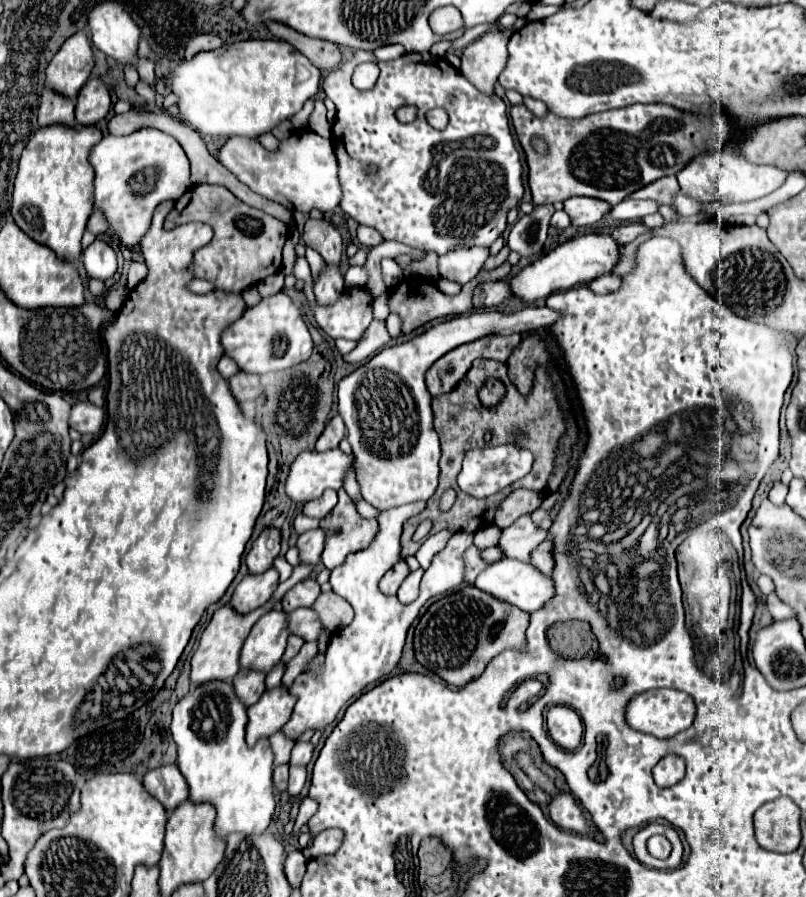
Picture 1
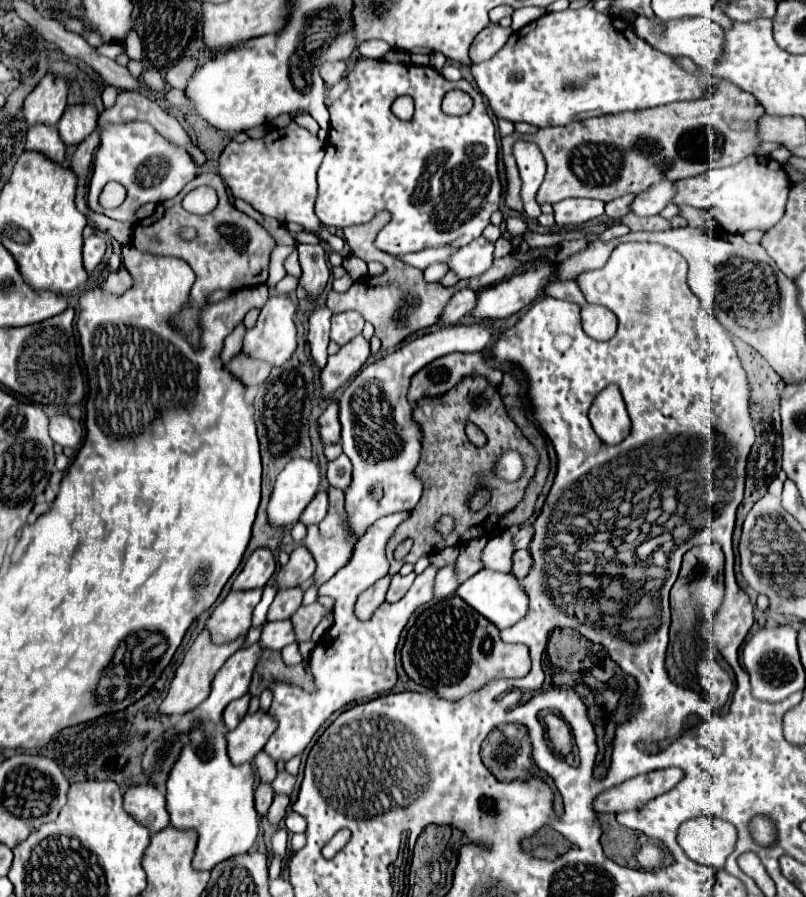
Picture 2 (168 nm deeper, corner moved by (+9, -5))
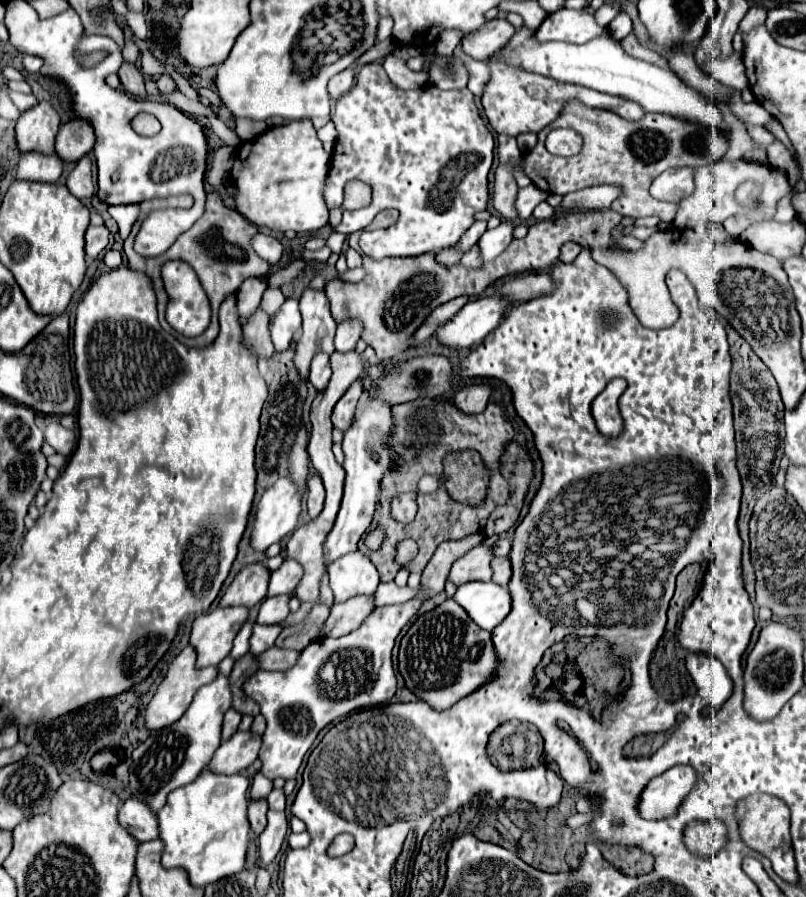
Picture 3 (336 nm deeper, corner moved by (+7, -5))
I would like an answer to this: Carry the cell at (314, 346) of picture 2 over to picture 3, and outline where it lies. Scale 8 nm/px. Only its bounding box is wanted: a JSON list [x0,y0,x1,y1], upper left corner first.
[309,353,331,389]

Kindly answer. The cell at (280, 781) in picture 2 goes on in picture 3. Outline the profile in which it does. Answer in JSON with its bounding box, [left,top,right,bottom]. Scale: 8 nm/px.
[267,789,285,809]

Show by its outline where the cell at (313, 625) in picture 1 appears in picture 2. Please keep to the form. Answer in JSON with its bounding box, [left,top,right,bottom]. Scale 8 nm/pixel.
[259,621,295,649]

